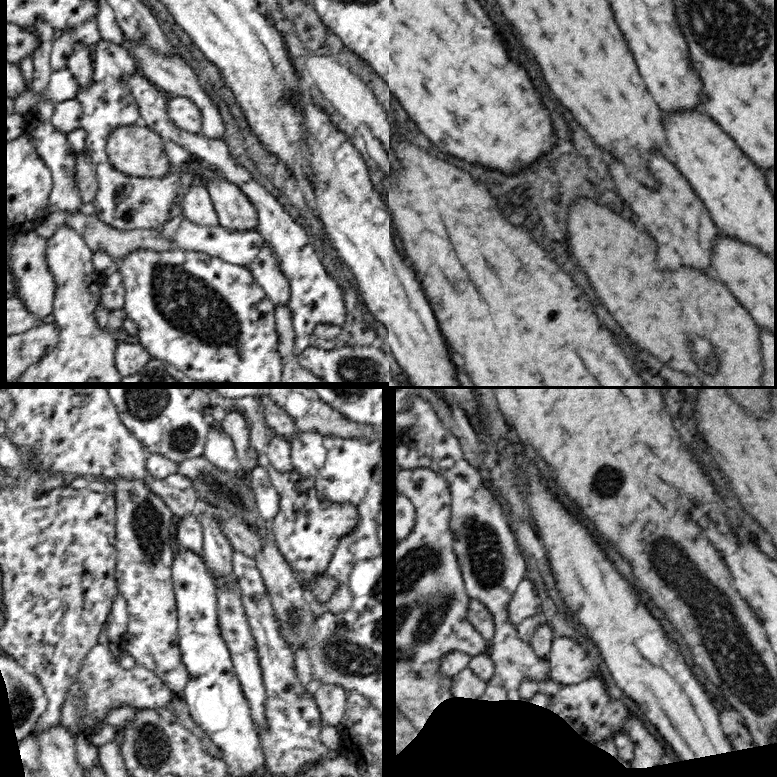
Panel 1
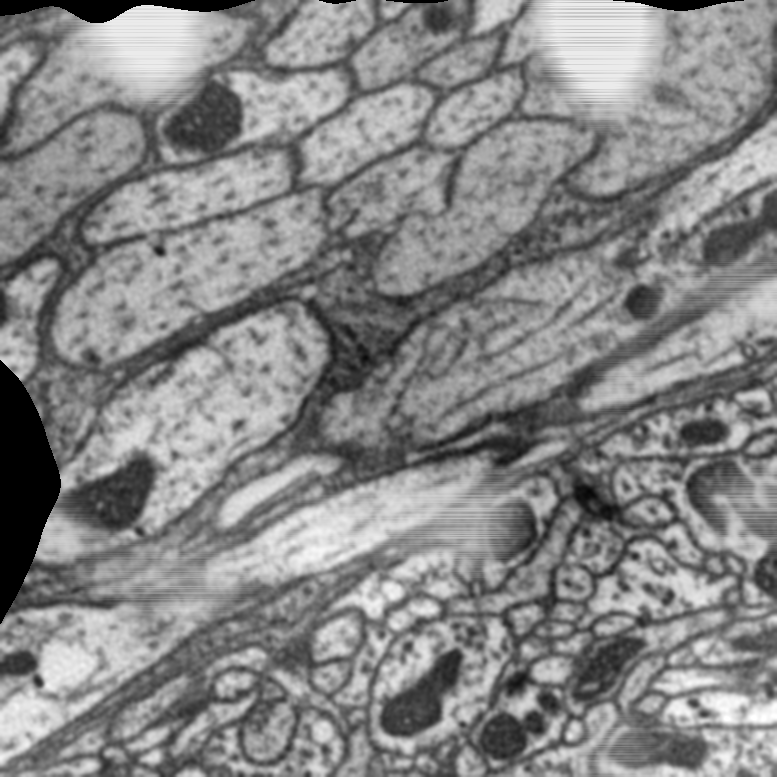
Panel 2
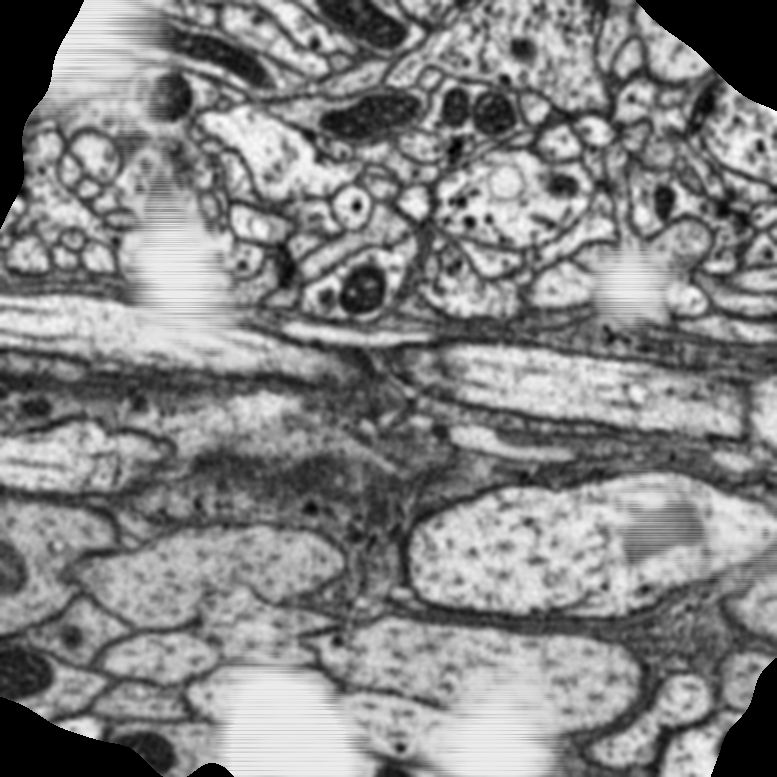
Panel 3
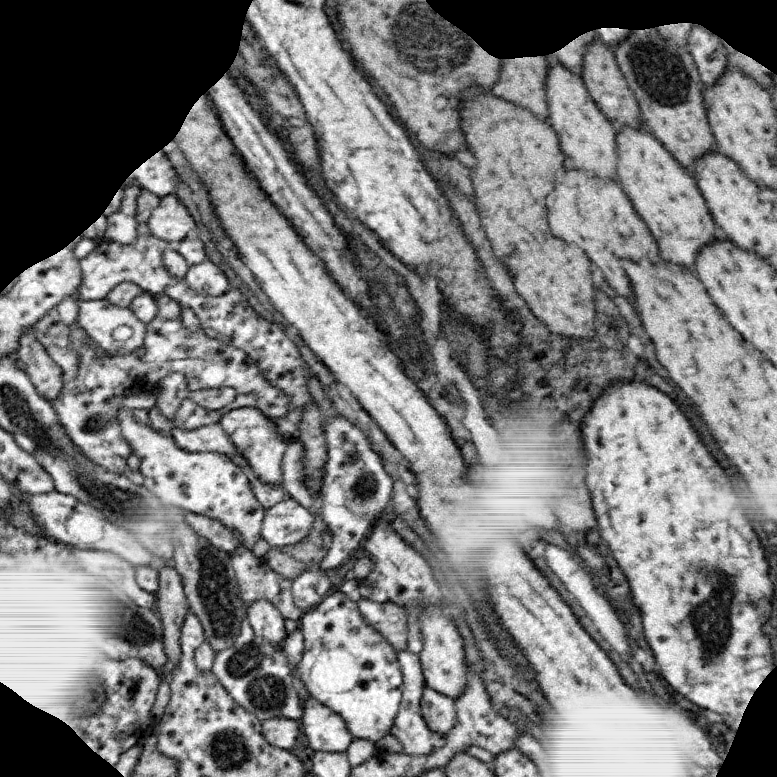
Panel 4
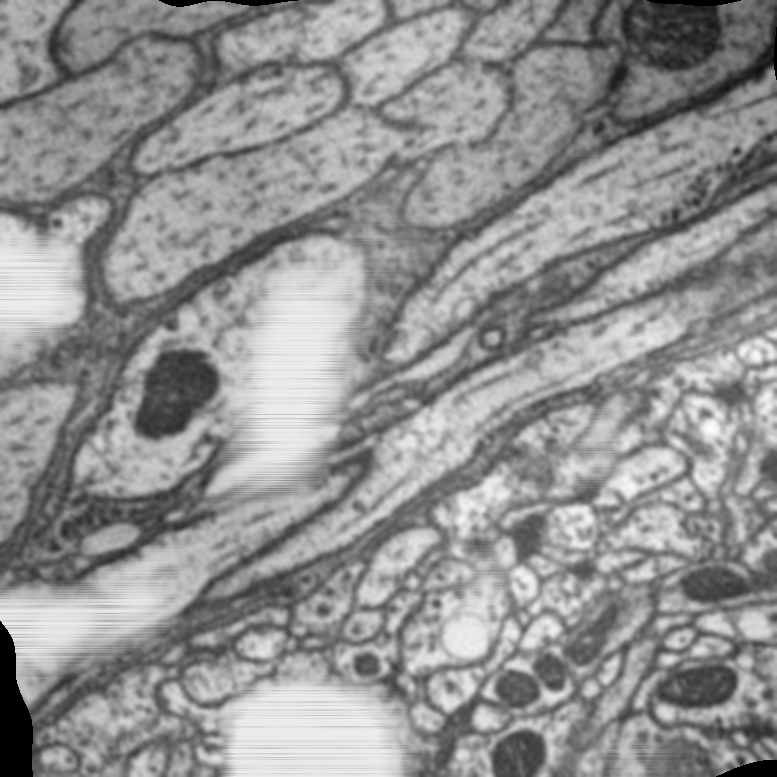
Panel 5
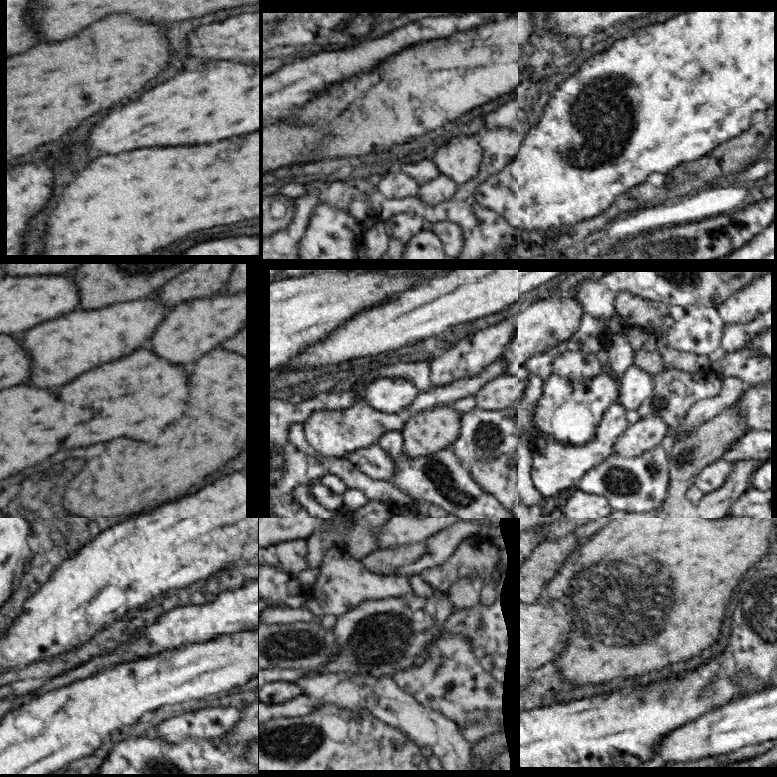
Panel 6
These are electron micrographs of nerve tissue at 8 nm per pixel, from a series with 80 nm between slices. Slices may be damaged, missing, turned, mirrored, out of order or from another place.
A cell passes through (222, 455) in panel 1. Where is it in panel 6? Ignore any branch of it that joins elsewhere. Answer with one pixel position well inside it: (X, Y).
(638, 438)

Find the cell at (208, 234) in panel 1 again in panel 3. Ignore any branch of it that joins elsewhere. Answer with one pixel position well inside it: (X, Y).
(592, 226)

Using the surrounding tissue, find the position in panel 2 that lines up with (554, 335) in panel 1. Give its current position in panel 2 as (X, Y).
(486, 328)

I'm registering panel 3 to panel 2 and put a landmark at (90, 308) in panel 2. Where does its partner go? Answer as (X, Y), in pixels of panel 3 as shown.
(604, 698)

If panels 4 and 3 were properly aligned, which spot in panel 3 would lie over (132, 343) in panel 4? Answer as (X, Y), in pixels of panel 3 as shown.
(122, 161)

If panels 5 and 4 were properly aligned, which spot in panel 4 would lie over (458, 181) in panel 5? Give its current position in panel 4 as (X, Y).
(550, 269)

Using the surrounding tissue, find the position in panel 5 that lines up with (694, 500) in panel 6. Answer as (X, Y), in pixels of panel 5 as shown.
(595, 697)

